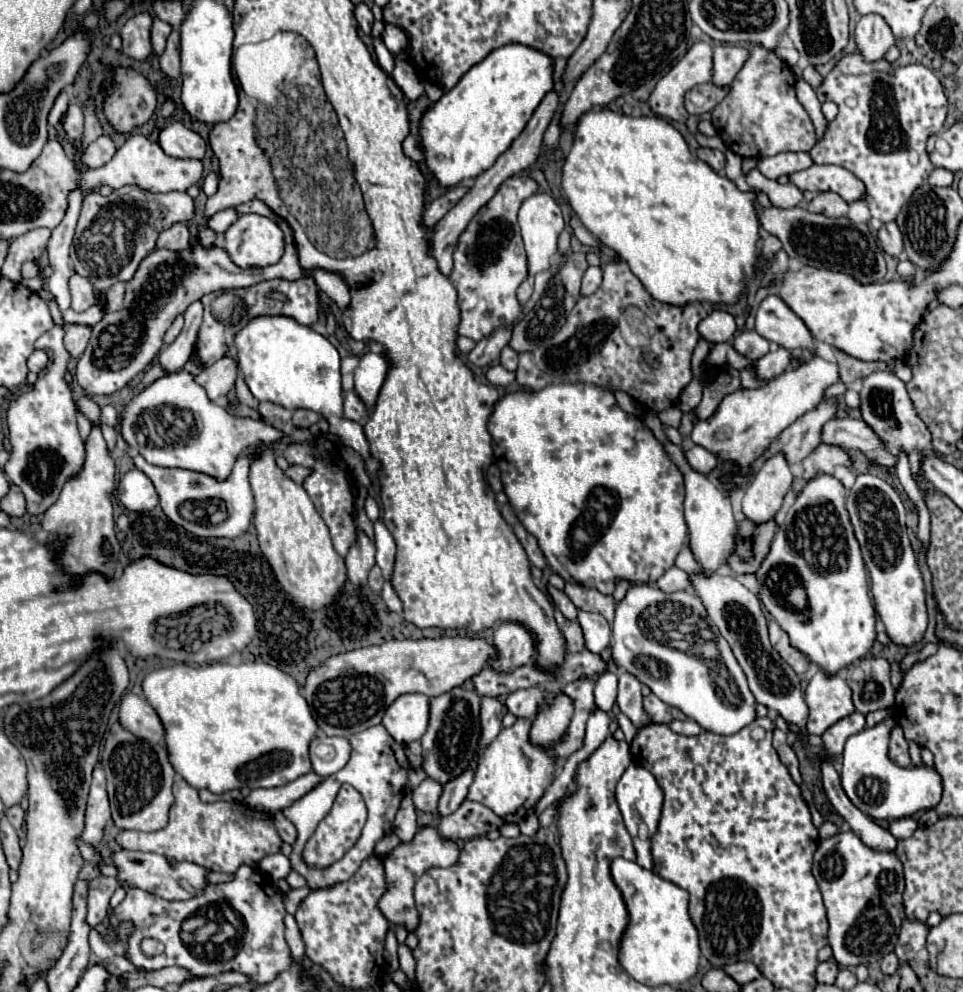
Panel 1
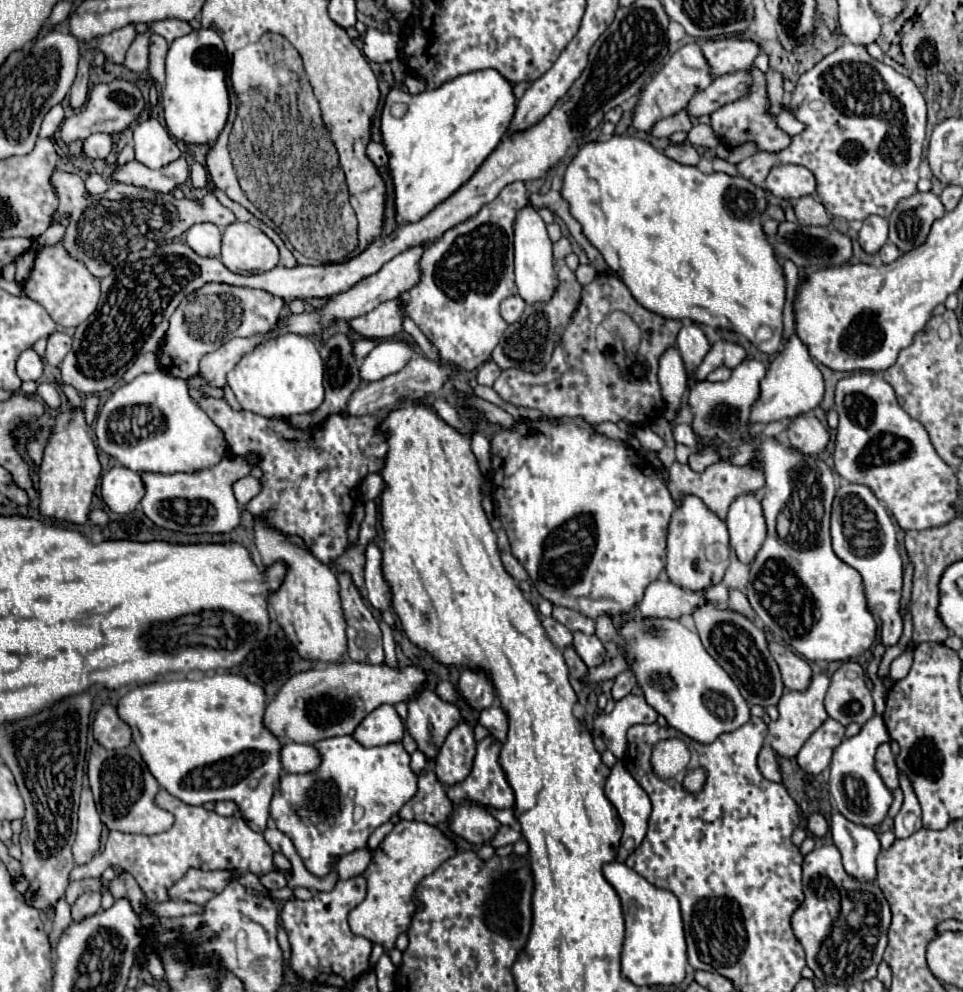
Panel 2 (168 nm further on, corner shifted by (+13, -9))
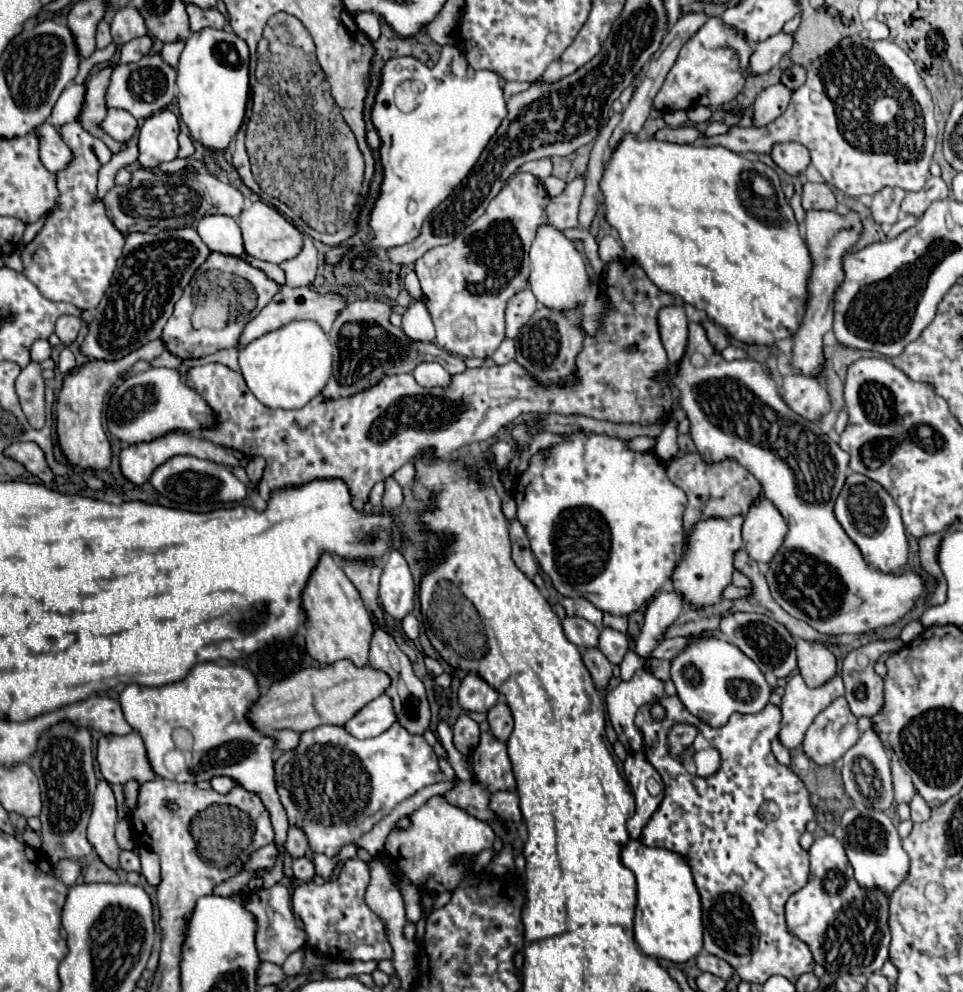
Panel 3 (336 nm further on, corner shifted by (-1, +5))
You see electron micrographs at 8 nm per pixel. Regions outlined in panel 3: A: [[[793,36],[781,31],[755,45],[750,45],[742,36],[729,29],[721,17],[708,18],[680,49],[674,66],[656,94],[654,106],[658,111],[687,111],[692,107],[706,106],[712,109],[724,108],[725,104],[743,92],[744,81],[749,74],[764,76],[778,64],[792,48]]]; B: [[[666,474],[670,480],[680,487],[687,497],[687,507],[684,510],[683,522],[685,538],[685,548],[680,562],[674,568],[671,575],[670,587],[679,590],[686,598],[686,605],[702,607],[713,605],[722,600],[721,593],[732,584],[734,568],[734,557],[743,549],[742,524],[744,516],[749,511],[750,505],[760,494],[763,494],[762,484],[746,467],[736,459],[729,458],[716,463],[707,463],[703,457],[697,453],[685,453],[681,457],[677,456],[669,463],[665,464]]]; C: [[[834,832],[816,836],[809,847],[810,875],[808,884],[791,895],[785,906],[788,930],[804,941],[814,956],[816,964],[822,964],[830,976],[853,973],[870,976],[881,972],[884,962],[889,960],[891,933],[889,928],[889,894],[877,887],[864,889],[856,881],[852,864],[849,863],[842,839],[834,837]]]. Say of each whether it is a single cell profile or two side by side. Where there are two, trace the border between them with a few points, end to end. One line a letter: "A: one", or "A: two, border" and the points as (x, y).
A: two, border (754, 45), (748, 57), (746, 71), (748, 74)
B: two, border (743, 516), (741, 514), (734, 514), (731, 516), (701, 518), (691, 527), (686, 535)
C: one

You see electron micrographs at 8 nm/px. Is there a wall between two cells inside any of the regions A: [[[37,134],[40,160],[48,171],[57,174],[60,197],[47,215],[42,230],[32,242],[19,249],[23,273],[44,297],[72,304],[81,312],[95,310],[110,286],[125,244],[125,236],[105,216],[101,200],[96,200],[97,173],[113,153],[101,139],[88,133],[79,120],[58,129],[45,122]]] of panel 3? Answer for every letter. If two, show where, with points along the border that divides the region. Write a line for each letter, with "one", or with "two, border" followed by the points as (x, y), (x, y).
A: two, border (58, 129), (61, 139), (71, 151), (73, 158), (70, 164), (56, 173)

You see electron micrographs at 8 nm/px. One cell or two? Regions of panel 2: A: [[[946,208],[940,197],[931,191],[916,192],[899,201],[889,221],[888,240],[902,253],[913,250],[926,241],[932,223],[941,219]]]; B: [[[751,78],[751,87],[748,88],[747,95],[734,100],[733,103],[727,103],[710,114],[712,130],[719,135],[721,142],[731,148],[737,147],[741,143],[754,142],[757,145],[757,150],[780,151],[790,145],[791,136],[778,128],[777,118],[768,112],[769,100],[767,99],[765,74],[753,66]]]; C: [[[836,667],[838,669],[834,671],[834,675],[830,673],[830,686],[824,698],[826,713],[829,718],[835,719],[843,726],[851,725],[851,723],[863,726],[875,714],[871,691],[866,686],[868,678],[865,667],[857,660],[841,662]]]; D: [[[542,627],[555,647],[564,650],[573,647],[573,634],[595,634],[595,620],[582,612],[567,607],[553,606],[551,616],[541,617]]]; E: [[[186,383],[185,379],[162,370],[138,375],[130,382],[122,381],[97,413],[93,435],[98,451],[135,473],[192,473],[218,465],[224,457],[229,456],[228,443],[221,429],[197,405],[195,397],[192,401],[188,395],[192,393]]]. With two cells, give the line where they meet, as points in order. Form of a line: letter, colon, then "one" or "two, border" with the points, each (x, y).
A: one
B: one
C: one
D: two, border (551, 617), (561, 622), (572, 634)
E: one

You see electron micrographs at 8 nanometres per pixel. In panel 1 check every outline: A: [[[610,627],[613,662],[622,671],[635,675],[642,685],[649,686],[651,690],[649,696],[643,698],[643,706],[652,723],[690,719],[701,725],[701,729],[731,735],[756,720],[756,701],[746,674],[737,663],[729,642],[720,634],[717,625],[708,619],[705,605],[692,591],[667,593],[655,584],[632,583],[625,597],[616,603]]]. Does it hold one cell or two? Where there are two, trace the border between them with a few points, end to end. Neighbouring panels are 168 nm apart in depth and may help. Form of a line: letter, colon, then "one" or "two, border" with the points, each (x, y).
A: two, border (651, 693), (654, 693), (670, 706), (677, 707), (688, 718)

